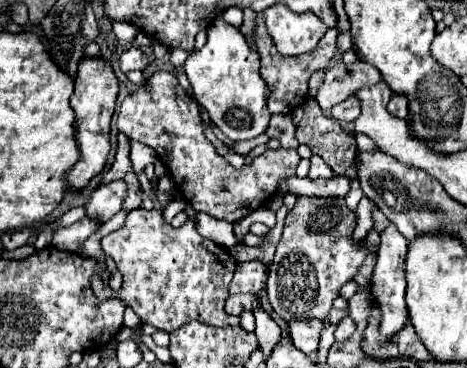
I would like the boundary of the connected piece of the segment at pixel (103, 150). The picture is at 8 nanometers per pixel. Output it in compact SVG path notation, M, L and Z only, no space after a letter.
M85 56L79 62L75 92L71 96L71 108L75 110L75 116L77 116L77 142L81 150L79 162L69 172L69 184L75 190L81 190L105 166L105 160L109 154L109 122L113 116L117 92L119 92L119 80L107 60L103 60L101 56L97 58Z

